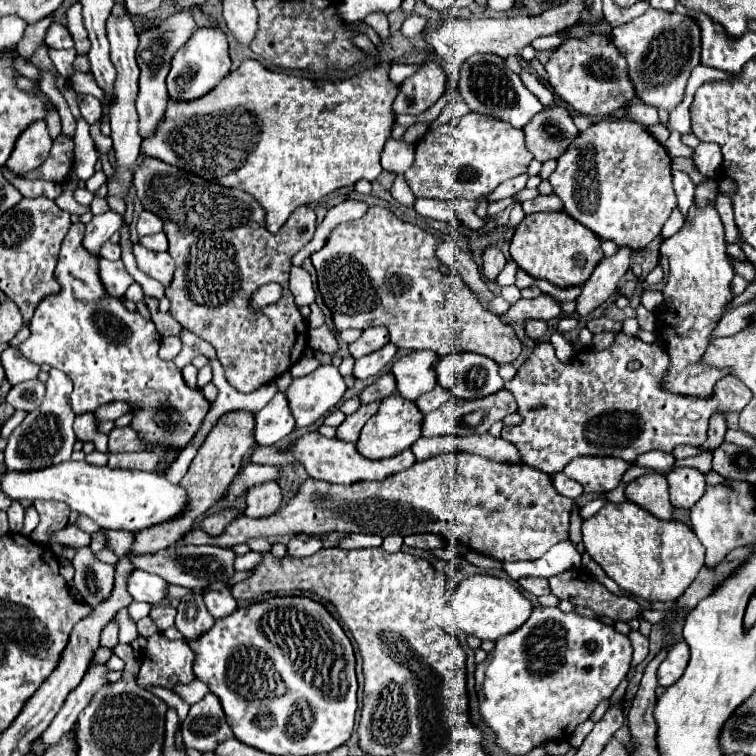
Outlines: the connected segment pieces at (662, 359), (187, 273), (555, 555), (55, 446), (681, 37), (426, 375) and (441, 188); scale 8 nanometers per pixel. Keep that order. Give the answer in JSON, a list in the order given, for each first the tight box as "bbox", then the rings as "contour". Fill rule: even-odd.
[{"bbox":[502,332,752,476],"contour":[[[622,332],[616,334],[616,340],[606,350],[582,350],[570,362],[560,362],[554,354],[554,346],[550,342],[538,342],[526,362],[518,368],[516,376],[506,382],[506,390],[510,390],[518,404],[518,414],[524,418],[518,426],[502,428],[502,438],[512,442],[524,464],[530,464],[550,476],[564,470],[564,466],[576,456],[616,456],[626,462],[634,462],[640,454],[650,450],[672,452],[680,444],[702,446],[708,438],[708,418],[714,412],[740,412],[752,398],[748,386],[736,376],[724,376],[716,382],[714,394],[706,398],[696,396],[678,396],[668,392],[662,382],[668,376],[670,356],[658,344],[646,344],[636,336],[626,336]],[[632,360],[640,362],[638,370],[630,370],[628,364]]]},{"bbox":[136,156,316,392],"contour":[[[146,156],[136,168],[136,196],[142,206],[164,222],[164,232],[170,240],[170,256],[176,262],[174,278],[166,288],[166,296],[172,302],[170,314],[190,332],[210,342],[216,350],[218,360],[226,370],[226,380],[238,392],[254,392],[266,382],[288,372],[294,362],[300,360],[308,342],[308,326],[298,312],[292,292],[288,290],[288,272],[292,266],[292,256],[302,250],[316,232],[316,216],[308,206],[300,206],[292,212],[292,222],[286,222],[278,234],[270,234],[264,226],[264,216],[260,218],[260,204],[246,192],[224,188],[214,182],[206,182],[190,172],[184,172],[172,164]],[[268,282],[278,282],[282,286],[282,298],[264,308],[252,310],[248,306],[248,296],[252,296],[260,286]]]},{"bbox":[502,540,582,580],"contour":[[[562,540],[562,544],[552,546],[542,558],[538,560],[528,560],[528,562],[508,562],[502,564],[504,572],[512,578],[512,580],[520,580],[524,576],[542,576],[542,578],[550,578],[556,576],[564,570],[570,568],[580,568],[580,560],[582,554],[578,552],[578,548],[574,546],[574,542]]]},{"bbox":[4,368,76,470],"contour":[[[52,368],[48,372],[46,396],[42,406],[36,412],[30,412],[8,438],[8,444],[4,450],[6,470],[36,470],[36,468],[52,466],[70,458],[72,446],[76,442],[76,436],[72,432],[74,412],[70,408],[70,392],[72,392],[72,380],[64,372]]]},{"bbox":[612,8,700,112],"contour":[[[650,8],[646,14],[616,26],[612,42],[626,58],[628,76],[644,104],[672,112],[684,100],[690,70],[700,64],[700,30],[690,16]]]},{"bbox":[392,350,438,400],"contour":[[[416,350],[398,358],[392,364],[392,374],[396,378],[400,396],[406,400],[416,400],[430,392],[438,384],[434,372],[436,362],[438,356],[430,350]]]},{"bbox":[404,112,532,200],"contour":[[[469,112],[458,120],[440,124],[436,130],[428,132],[416,144],[414,162],[404,176],[414,196],[438,200],[476,200],[484,194],[490,194],[504,180],[524,174],[530,160],[532,154],[524,146],[522,130],[492,116]]]}]

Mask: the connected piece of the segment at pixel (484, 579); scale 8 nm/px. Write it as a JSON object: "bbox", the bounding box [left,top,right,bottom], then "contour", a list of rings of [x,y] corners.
{"bbox":[450,574,532,642],"contour":[[[472,574],[472,576],[460,580],[460,584],[456,586],[456,592],[450,600],[450,610],[452,610],[460,630],[464,630],[466,634],[474,634],[480,640],[494,642],[496,638],[520,628],[528,620],[528,616],[532,612],[532,604],[508,580],[496,578],[490,574]]]}

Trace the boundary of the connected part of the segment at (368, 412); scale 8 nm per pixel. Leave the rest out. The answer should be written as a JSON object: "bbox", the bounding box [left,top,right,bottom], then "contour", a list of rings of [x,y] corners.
{"bbox":[336,400,380,442],"contour":[[[376,400],[372,404],[360,406],[360,410],[356,410],[352,416],[346,416],[346,420],[338,426],[338,434],[336,436],[342,438],[342,440],[348,440],[348,442],[356,442],[362,426],[366,424],[368,418],[372,418],[376,414],[378,406],[380,406],[380,402]]]}

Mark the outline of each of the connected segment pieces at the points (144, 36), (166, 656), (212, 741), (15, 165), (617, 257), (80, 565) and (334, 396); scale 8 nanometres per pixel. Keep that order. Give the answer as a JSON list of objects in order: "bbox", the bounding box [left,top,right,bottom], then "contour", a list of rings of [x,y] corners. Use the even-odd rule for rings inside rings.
[{"bbox":[136,12,196,136],"contour":[[[174,12],[168,18],[164,18],[158,26],[144,30],[138,34],[138,66],[142,70],[140,74],[140,92],[136,98],[136,110],[140,116],[140,136],[150,136],[158,124],[158,120],[164,116],[164,108],[166,108],[166,100],[168,100],[168,90],[166,90],[166,76],[170,72],[170,60],[174,56],[174,52],[186,44],[186,40],[192,36],[192,32],[196,30],[196,22],[192,12]]]},{"bbox":[138,634,194,690],"contour":[[[154,634],[148,638],[148,644],[140,654],[142,666],[140,666],[140,674],[138,674],[138,684],[140,686],[156,684],[156,686],[164,686],[164,688],[172,690],[172,686],[176,682],[194,680],[192,660],[194,660],[194,654],[184,640],[168,640],[164,634]]]},{"bbox":[182,692,234,752],"contour":[[[208,692],[198,704],[190,706],[188,718],[182,724],[182,736],[186,748],[196,748],[200,752],[210,752],[222,740],[234,736],[226,722],[222,704],[214,694]]]},{"bbox":[6,120,52,174],"contour":[[[36,120],[36,124],[30,124],[16,140],[16,146],[12,150],[12,156],[8,158],[6,166],[16,174],[24,174],[28,170],[38,168],[52,148],[52,138],[48,134],[48,126],[44,120]]]},{"bbox":[576,248,636,316],"contour":[[[618,248],[616,254],[612,254],[610,258],[604,258],[596,266],[592,276],[584,282],[582,294],[576,300],[580,316],[586,316],[616,292],[616,286],[620,278],[628,272],[634,254],[636,252],[632,252],[630,248]]]},{"bbox":[72,548,116,608],"contour":[[[78,548],[72,564],[76,568],[74,586],[82,594],[82,600],[92,608],[102,604],[112,594],[116,568],[98,562],[88,548]]]},{"bbox":[286,364,346,428],"contour":[[[320,364],[312,374],[294,378],[286,394],[296,426],[302,428],[316,422],[344,396],[344,392],[346,382],[332,364]]]}]

